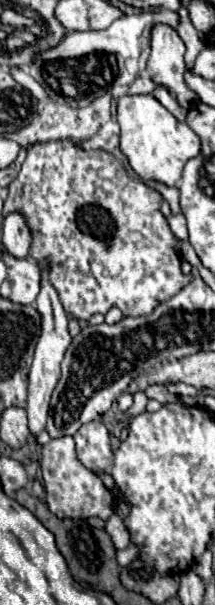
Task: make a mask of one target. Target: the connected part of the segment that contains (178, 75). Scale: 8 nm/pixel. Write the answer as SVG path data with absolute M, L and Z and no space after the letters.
M156 23L152 27L152 53L146 73L152 81L166 87L184 109L188 109L198 101L198 97L184 83L184 51L184 41L176 29L164 23Z

